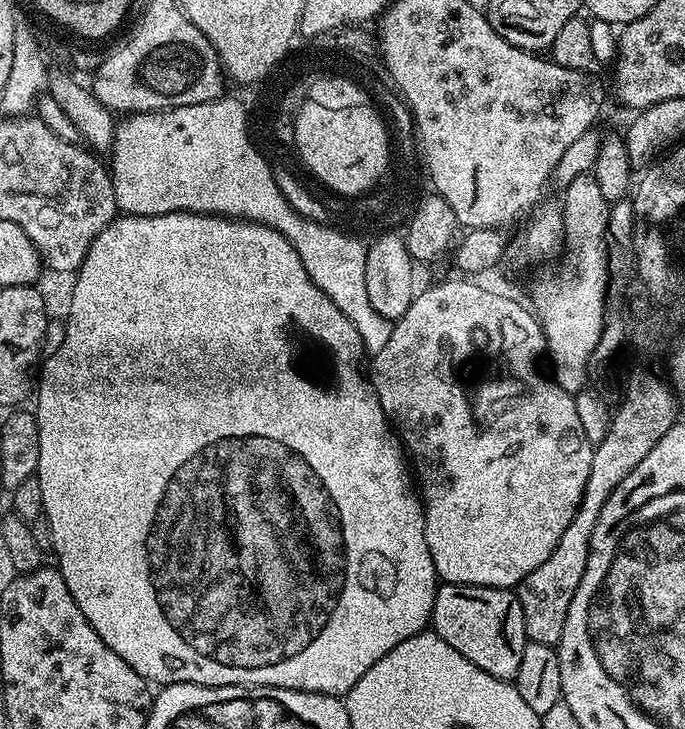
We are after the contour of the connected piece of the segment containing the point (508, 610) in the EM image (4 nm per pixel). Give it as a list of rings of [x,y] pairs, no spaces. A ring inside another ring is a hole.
[[[441,583],[436,589],[434,606],[432,607],[431,631],[442,637],[462,658],[470,658],[474,666],[486,670],[486,674],[494,674],[494,678],[515,681],[518,674],[518,662],[522,662],[522,650],[530,643],[526,634],[526,622],[522,618],[522,606],[515,591],[506,588],[483,588],[477,584]]]

